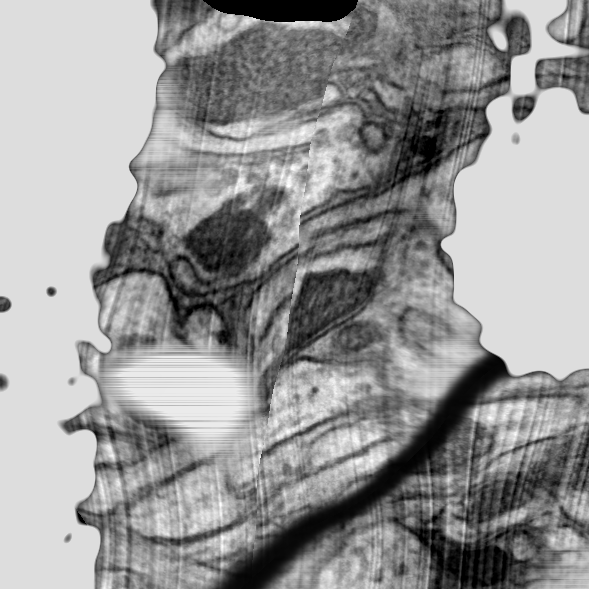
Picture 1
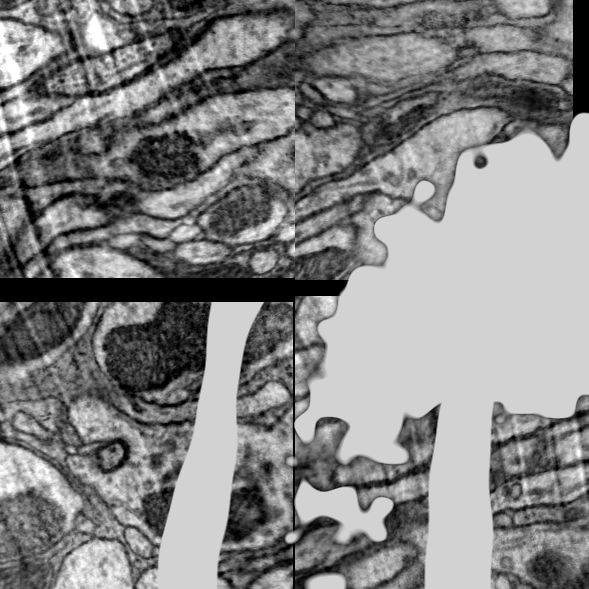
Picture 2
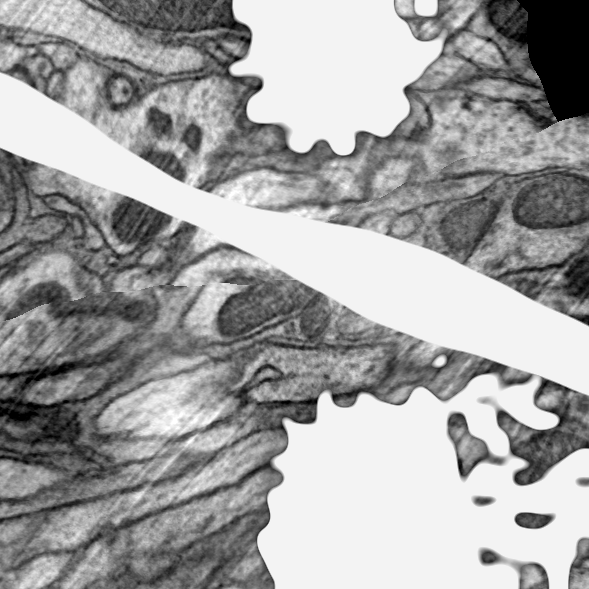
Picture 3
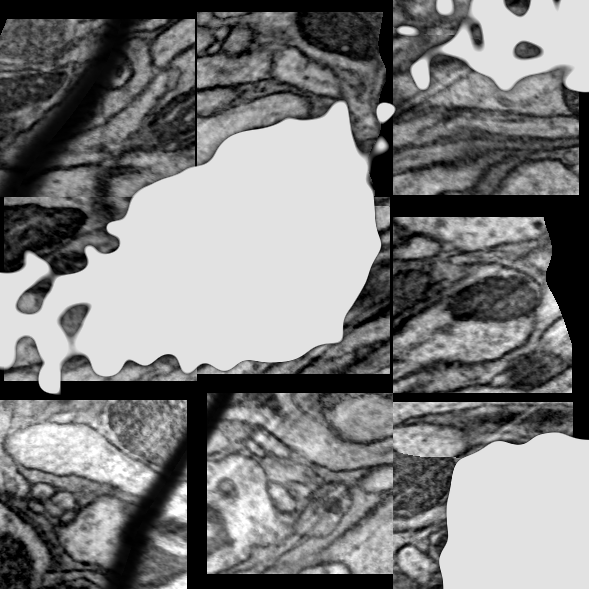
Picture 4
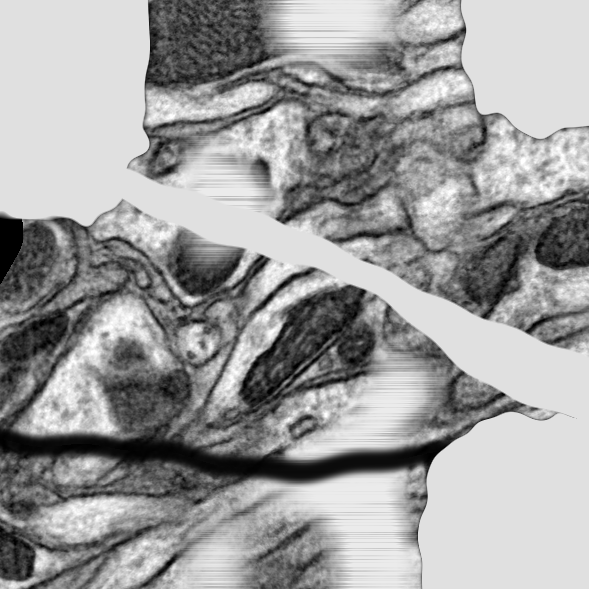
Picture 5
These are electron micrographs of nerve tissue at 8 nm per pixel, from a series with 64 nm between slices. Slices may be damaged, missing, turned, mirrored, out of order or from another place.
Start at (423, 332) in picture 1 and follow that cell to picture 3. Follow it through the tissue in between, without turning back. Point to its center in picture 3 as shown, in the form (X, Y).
(406, 225)

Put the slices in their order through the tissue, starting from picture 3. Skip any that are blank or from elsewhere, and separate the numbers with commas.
3, 5, 4, 1, 2

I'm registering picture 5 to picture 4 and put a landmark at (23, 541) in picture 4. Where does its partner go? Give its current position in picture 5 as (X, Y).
(50, 229)

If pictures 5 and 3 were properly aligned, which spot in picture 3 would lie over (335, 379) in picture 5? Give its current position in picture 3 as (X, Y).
(295, 346)

